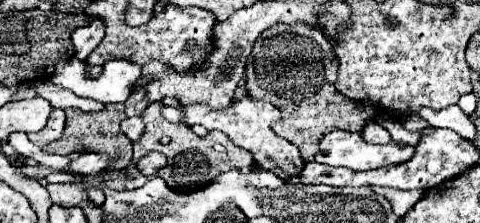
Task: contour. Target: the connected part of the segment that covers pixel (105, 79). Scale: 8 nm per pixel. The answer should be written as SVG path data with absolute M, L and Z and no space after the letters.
M72 57L72 59L60 61L56 65L56 73L52 77L52 83L74 91L78 97L90 97L90 99L96 99L102 103L126 103L126 99L130 97L130 87L140 77L140 73L142 73L142 67L132 65L130 61L108 61L102 67L102 73L98 77L92 77L88 73L84 61L80 61L78 57Z

